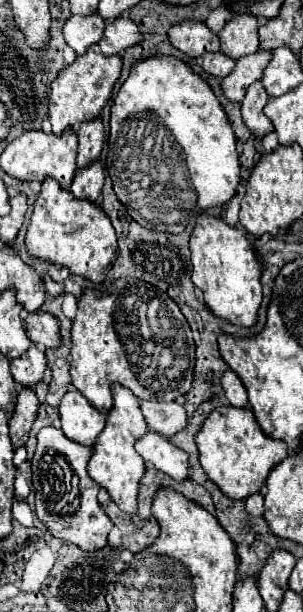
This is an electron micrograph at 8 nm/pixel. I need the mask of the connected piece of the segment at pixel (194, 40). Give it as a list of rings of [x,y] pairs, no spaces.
[[[184,20],[180,24],[174,24],[168,30],[168,38],[172,46],[194,58],[202,56],[204,52],[220,50],[218,36],[202,20]]]

